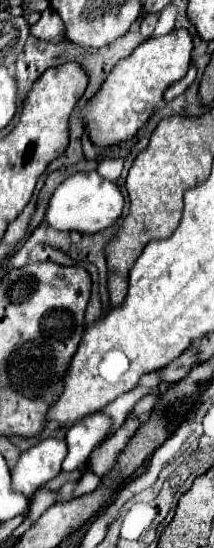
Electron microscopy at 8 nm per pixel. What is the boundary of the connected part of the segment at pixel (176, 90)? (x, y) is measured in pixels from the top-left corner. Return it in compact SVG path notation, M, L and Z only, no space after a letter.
M191 65L189 67L189 71L187 71L187 75L183 77L183 79L179 79L177 83L173 83L167 91L165 91L165 101L171 101L171 99L175 99L175 97L179 97L191 83L193 83L193 79L195 79L195 75L197 75L197 67L195 65Z

